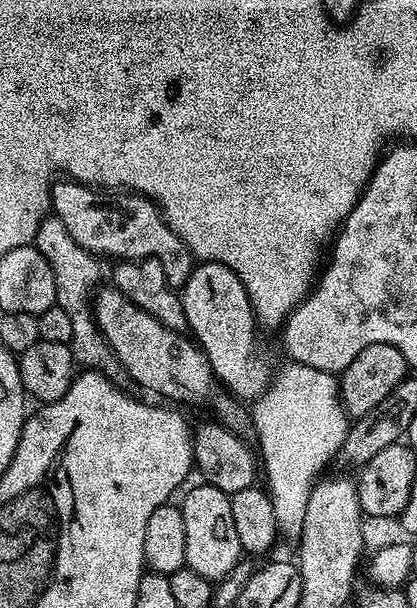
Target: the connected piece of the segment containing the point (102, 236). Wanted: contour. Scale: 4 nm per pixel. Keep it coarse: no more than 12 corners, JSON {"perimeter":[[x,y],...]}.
{"perimeter":[[63,177],[51,211],[111,261],[161,261],[183,288],[197,266],[157,204]]}

